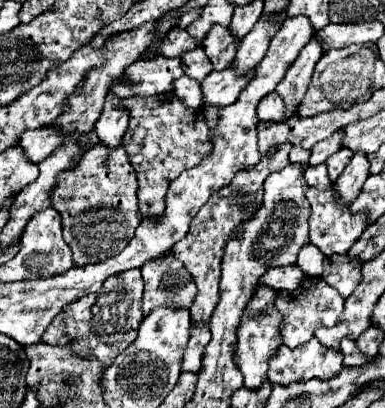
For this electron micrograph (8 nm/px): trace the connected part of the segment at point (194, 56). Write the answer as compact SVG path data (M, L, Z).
M197 46L195 50L187 52L181 56L183 64L185 64L185 74L191 76L197 82L203 82L205 76L213 70L213 64L209 62L209 58L205 58L205 50L201 50L201 46Z

